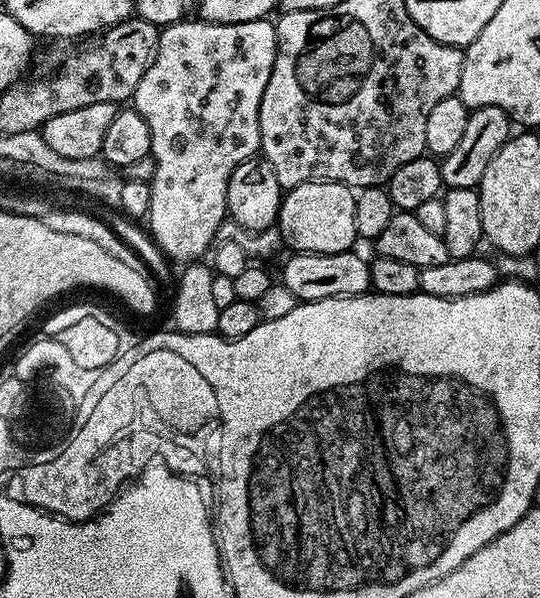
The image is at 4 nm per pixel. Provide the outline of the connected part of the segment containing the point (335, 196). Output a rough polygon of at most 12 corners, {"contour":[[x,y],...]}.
{"contour":[[312,180],[282,195],[282,245],[320,256],[350,251],[354,189]]}

